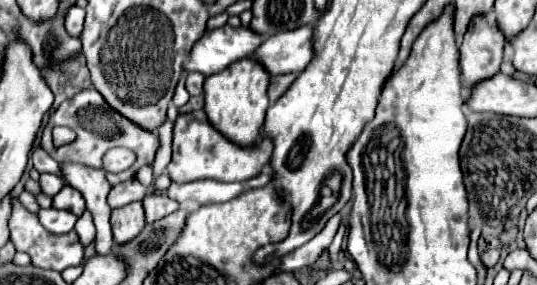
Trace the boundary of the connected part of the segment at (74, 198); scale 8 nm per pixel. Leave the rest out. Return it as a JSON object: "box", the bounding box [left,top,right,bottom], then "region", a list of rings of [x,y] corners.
{"box":[52,186,86,216],"region":[[[64,186],[54,198],[52,198],[52,206],[58,210],[70,210],[76,216],[82,216],[82,212],[86,210],[84,206],[84,198],[78,190],[74,190],[72,186]]]}

